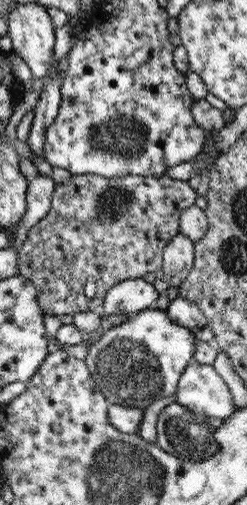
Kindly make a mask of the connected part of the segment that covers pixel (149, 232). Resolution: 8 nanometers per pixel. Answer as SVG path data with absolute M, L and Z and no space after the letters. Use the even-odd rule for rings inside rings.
M92 174L73 175L66 185L56 186L50 211L30 228L18 251L18 274L35 284L39 305L45 315L73 316L82 311L101 310L103 299L111 287L163 267L164 247L172 236L178 234L182 210L194 204L197 197L196 190L187 181L177 181L168 176L104 178ZM86 285L96 287L96 291L92 295L86 293Z

